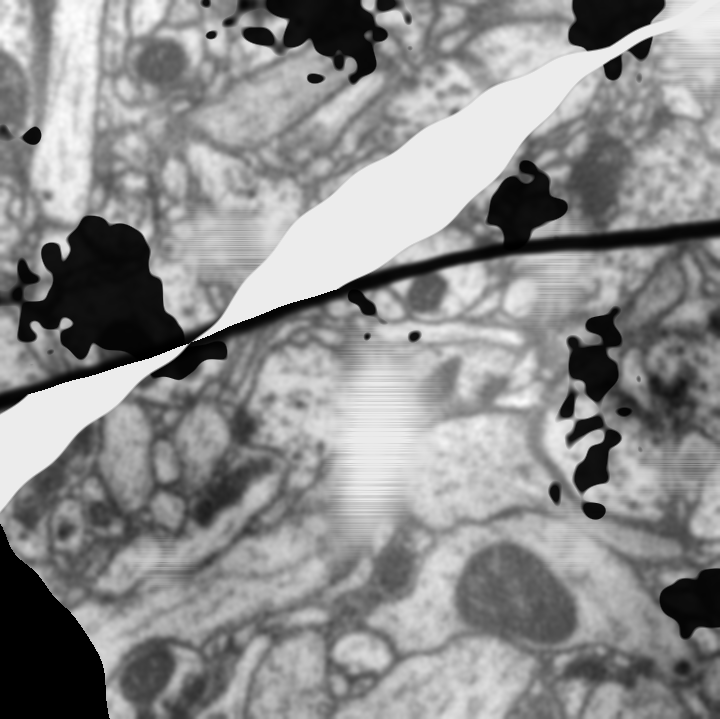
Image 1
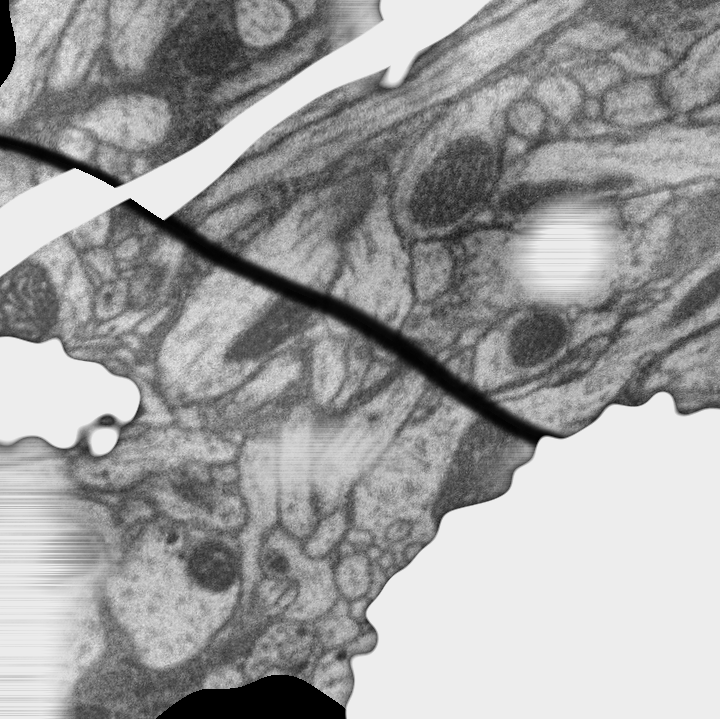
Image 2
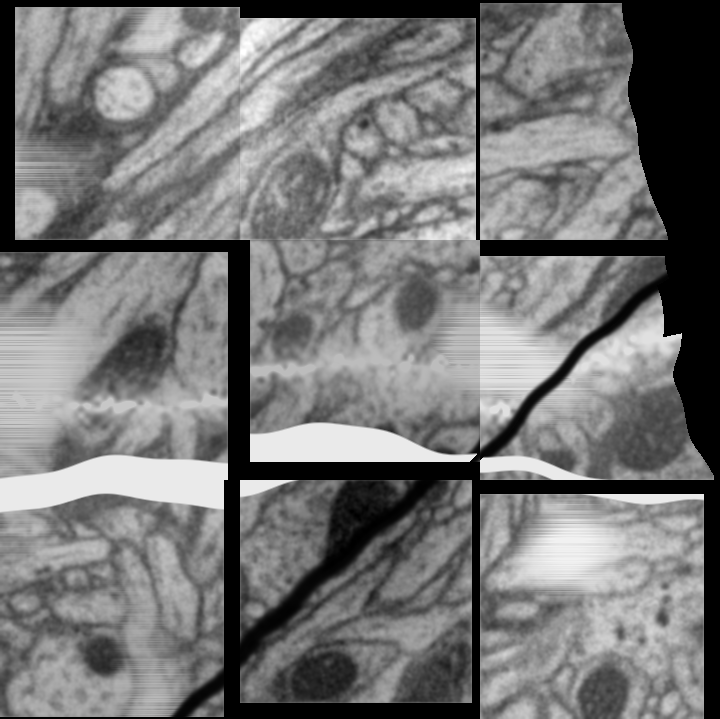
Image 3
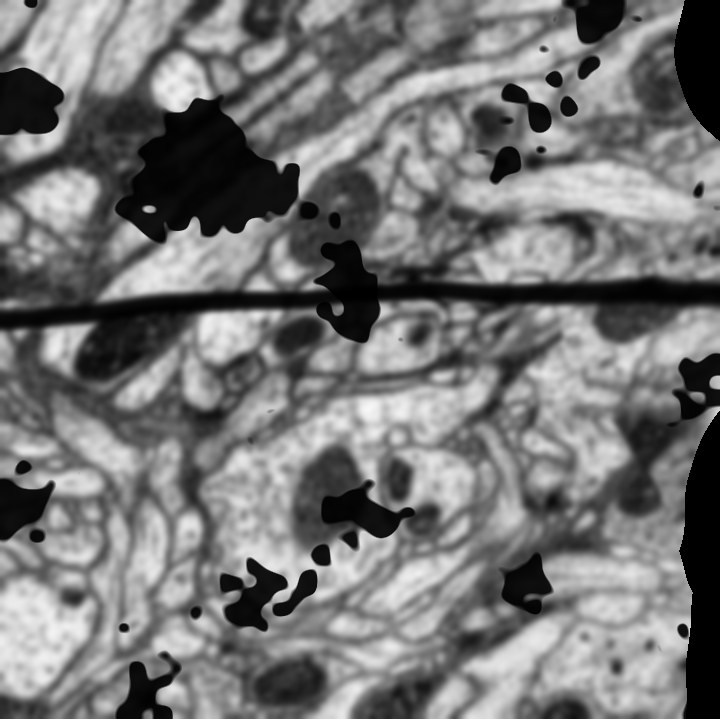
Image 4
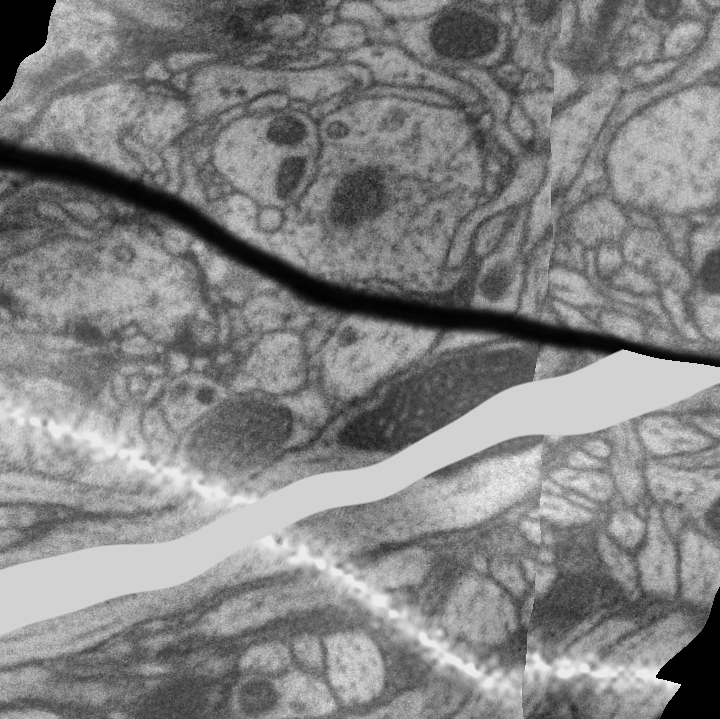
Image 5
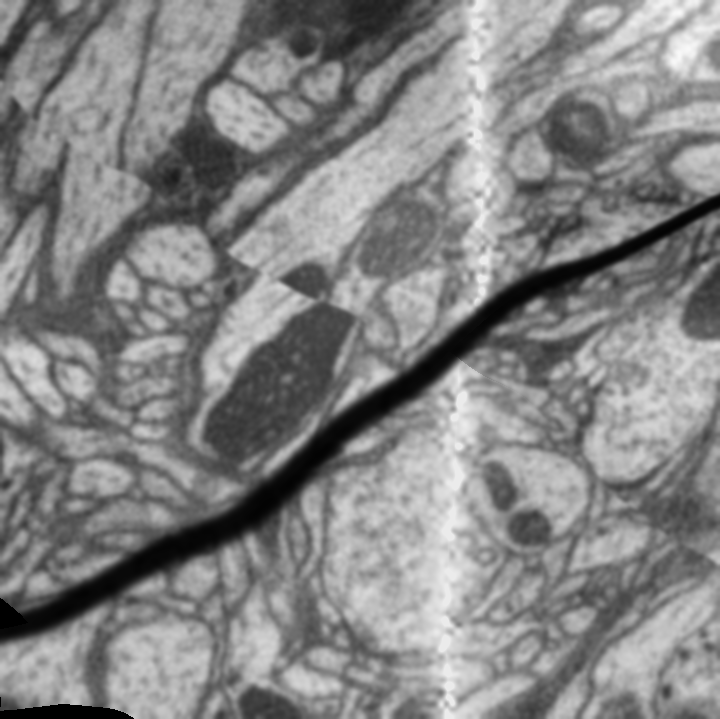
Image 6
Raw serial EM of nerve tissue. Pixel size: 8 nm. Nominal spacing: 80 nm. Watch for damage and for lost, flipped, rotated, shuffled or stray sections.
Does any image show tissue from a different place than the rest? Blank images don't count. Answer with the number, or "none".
1

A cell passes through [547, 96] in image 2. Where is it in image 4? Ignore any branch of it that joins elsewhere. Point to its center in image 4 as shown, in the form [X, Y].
[445, 134]

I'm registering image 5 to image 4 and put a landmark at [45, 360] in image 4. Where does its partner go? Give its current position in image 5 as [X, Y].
[578, 355]

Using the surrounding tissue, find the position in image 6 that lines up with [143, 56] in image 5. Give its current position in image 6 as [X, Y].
[655, 500]

